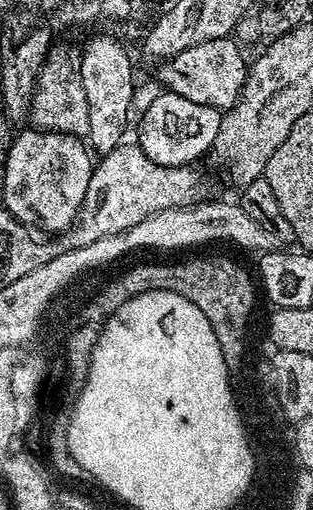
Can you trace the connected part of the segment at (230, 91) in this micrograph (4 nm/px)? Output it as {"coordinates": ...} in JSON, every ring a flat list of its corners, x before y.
{"coordinates":[[230,36,197,42,175,56,168,56,159,69,157,80,164,90,181,95,193,103,208,105,220,111,230,111,239,104,243,90,249,84,249,61,243,58,237,42]]}

